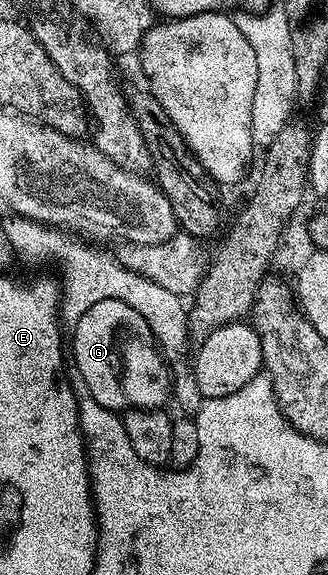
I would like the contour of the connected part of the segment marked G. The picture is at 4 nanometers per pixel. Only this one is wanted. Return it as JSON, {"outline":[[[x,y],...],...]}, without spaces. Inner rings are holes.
{"outline":[[[120,298],[92,304],[72,327],[74,366],[86,385],[85,393],[115,412],[153,410],[172,398],[171,367],[156,343],[152,328],[137,305]]]}

